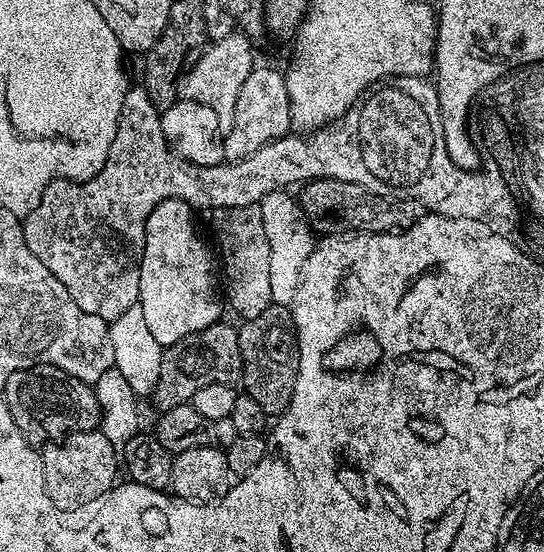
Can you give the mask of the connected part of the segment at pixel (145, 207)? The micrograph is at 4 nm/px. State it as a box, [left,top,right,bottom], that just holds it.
[24,87,513,319]

